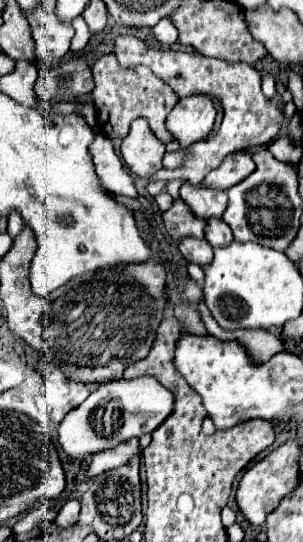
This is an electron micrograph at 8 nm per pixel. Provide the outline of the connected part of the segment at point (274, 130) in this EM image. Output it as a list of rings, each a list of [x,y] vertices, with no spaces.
[[[118,36],[114,44],[114,54],[120,62],[120,66],[148,66],[162,82],[166,82],[178,96],[190,96],[190,94],[212,94],[222,102],[224,118],[218,132],[210,132],[208,138],[202,138],[200,142],[194,142],[188,146],[186,160],[176,170],[158,170],[152,174],[150,182],[156,180],[186,180],[190,184],[200,184],[204,176],[218,168],[220,162],[230,152],[248,150],[254,146],[266,146],[270,144],[282,126],[284,114],[278,104],[272,104],[260,88],[260,74],[250,64],[228,64],[224,60],[216,58],[204,58],[202,54],[186,54],[186,52],[172,52],[172,50],[156,50],[144,44],[144,40],[136,36]]]

